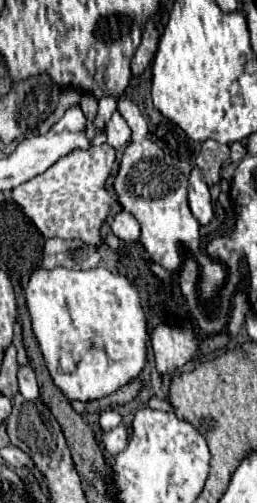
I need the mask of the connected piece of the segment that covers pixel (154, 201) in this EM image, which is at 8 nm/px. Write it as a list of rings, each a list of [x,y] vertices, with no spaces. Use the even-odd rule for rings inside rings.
[[[121,96],[119,112],[127,120],[133,136],[115,176],[115,192],[123,208],[131,212],[141,224],[141,244],[151,254],[151,258],[169,272],[175,272],[183,264],[183,250],[185,256],[199,256],[199,222],[193,218],[187,206],[187,178],[191,166],[187,162],[173,160],[155,142],[147,140],[147,122],[133,98]]]

